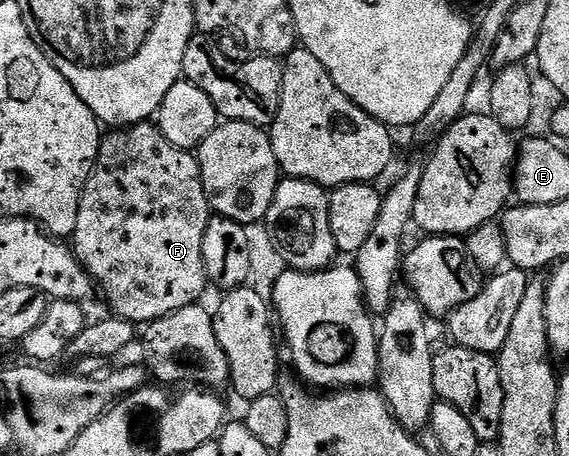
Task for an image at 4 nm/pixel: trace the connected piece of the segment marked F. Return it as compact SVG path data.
M153 122L134 123L130 127L119 127L103 134L102 144L98 150L98 159L94 163L94 171L82 190L80 209L76 217L76 229L72 236L72 250L74 256L81 261L84 268L94 280L95 284L106 294L110 307L115 316L120 319L127 319L135 325L149 325L157 319L168 317L185 307L193 307L199 302L198 299L208 288L206 270L204 269L204 229L208 229L208 221L212 217L210 202L204 193L202 174L197 158L191 152L182 151L176 145L164 137L164 133Z

